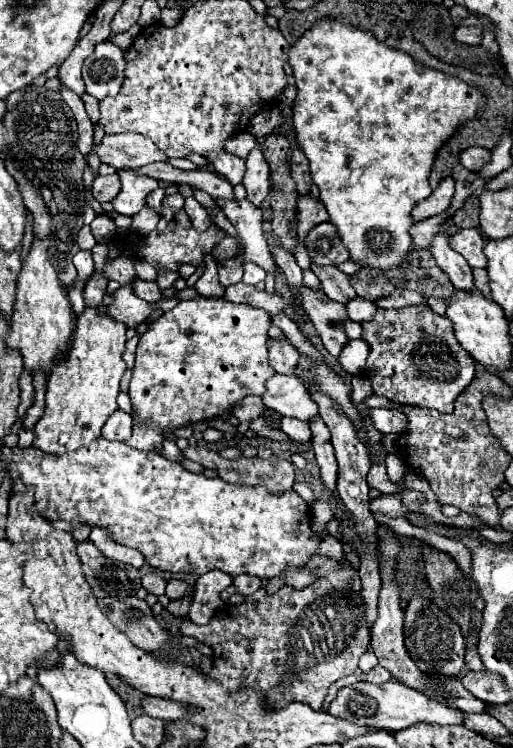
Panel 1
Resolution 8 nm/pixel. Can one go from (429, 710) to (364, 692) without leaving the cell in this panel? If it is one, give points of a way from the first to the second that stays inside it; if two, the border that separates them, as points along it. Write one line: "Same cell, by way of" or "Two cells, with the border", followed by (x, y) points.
Same cell, by way of (396, 702)

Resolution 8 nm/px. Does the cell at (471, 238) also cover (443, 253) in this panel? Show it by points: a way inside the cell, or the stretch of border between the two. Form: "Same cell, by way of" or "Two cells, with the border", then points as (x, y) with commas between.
Two cells, with the border (451, 236), (452, 249), (463, 255), (468, 265), (473, 268)

